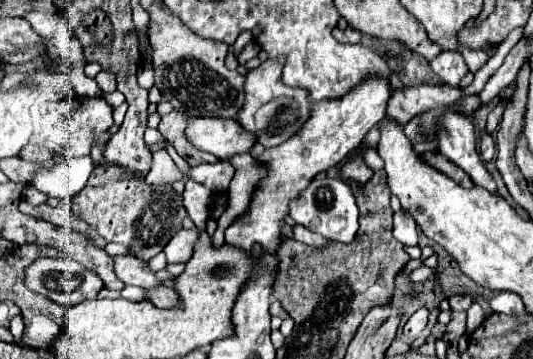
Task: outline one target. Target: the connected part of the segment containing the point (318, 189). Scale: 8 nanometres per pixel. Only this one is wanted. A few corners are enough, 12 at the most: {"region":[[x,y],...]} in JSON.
{"region":[[326,174],[290,206],[304,228],[348,244],[358,232],[352,188]]}

